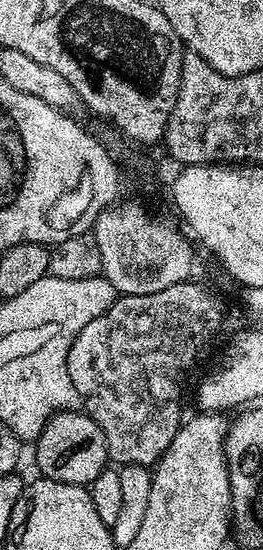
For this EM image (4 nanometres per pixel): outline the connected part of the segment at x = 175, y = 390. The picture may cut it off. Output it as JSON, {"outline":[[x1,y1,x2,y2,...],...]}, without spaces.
{"outline":[[190,280,171,284,171,288,163,288,163,292,114,297,111,308,95,316,95,320,91,320,91,324,75,336,67,352,67,372,71,376,71,384,75,384,84,413,90,414,95,424,103,428,110,463,118,467,156,466,181,427,181,397,185,394,185,381,197,358,197,346,193,342,211,341,221,326,221,310,216,300,195,283]]}

